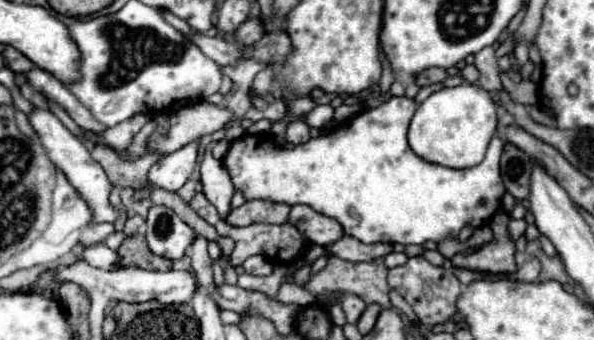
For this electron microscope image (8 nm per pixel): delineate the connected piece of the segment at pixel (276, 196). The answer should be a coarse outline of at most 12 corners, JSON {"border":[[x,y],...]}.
{"border":[[391,97],[293,149],[231,143],[245,199],[365,243],[439,243],[499,209],[503,141],[469,169],[407,143]]}

